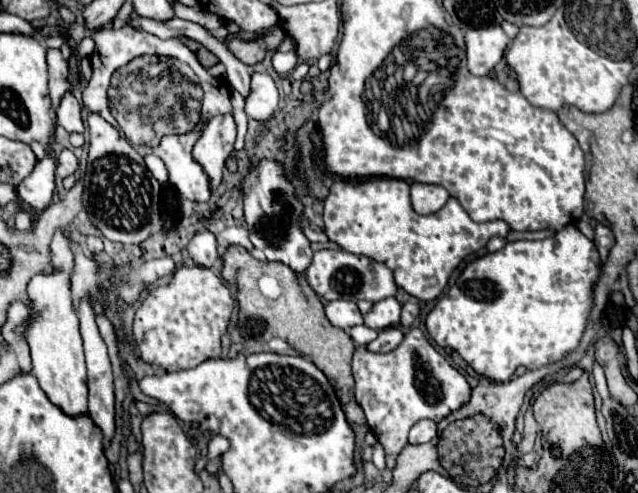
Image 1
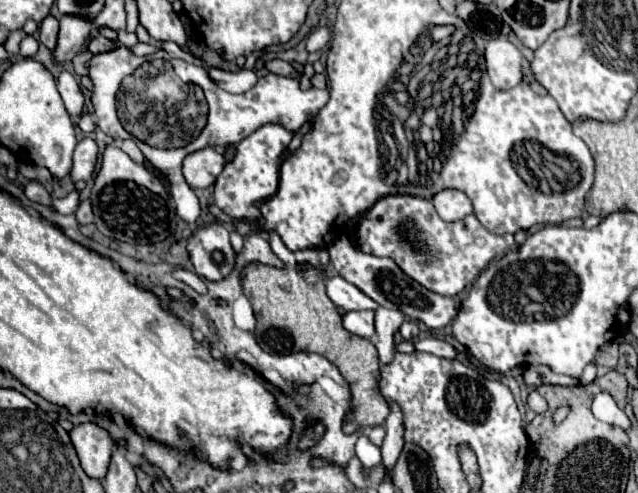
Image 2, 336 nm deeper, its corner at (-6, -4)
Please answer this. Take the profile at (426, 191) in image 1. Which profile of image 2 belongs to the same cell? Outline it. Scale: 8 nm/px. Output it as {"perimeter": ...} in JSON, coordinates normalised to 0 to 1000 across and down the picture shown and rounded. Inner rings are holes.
{"perimeter":[[[694,385],[694,389],[682,394],[676,410],[679,410],[685,434],[688,434],[697,450],[723,446],[726,438],[735,438],[735,434],[741,430],[738,406],[735,406],[732,394],[723,389],[723,385]]]}

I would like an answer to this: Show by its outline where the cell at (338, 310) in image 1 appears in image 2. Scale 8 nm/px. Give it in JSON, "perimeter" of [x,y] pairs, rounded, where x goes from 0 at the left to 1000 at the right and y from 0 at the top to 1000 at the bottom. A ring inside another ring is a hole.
{"perimeter":[[[563,629],[563,633],[541,633],[538,641],[538,661],[556,682],[566,686],[585,686],[588,665],[585,665],[585,629]]]}

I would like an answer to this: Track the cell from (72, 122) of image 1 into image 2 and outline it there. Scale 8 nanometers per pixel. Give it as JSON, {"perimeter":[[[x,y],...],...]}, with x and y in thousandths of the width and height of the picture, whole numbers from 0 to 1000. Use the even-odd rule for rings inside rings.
{"perimeter":[[[96,146],[89,158],[89,174],[92,174],[92,191],[99,199],[102,223],[111,235],[127,235],[130,231],[130,215],[133,215],[133,199],[127,187],[124,166],[114,158],[114,150],[108,146]]]}

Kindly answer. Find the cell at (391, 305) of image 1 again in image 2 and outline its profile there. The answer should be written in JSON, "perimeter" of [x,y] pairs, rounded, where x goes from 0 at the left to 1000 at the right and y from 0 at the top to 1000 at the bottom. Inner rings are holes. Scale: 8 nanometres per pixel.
{"perimeter":[[[591,625],[588,633],[588,673],[591,673],[591,714],[594,714],[594,730],[600,738],[607,738],[607,730],[613,730],[613,722],[619,718],[619,698],[616,698],[616,682],[625,669],[625,661],[632,657],[635,637],[625,629],[610,629],[610,625]]]}

